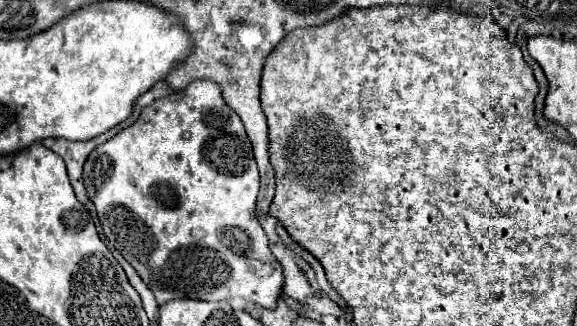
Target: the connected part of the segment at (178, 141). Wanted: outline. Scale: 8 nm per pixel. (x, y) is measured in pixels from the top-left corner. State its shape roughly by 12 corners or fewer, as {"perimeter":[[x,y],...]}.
{"perimeter":[[214,81],[144,107],[84,185],[158,305],[276,309],[258,167]]}

